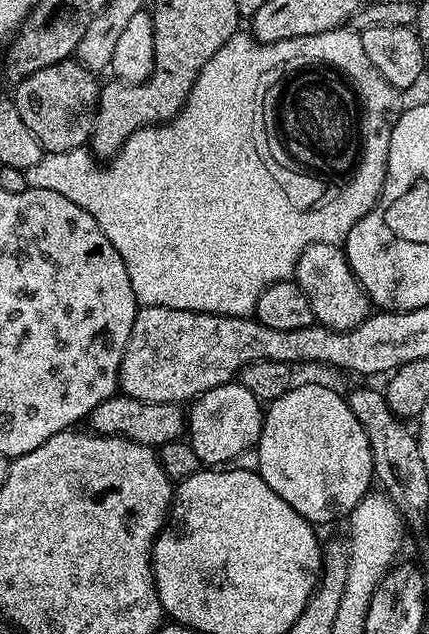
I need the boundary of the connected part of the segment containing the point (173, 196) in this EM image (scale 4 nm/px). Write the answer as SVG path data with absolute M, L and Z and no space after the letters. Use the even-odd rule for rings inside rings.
M349 26L332 28L330 32L315 34L314 36L300 36L299 38L287 38L283 42L274 44L263 44L258 42L252 35L238 34L232 36L203 66L199 78L195 78L195 86L185 105L181 108L181 113L174 120L164 124L140 128L127 138L127 142L117 151L117 155L108 161L106 168L100 168L98 157L90 155L88 151L78 150L75 152L45 152L39 162L35 162L33 168L24 169L25 177L30 188L42 188L43 190L55 190L55 194L63 194L63 198L71 198L75 206L83 206L87 214L99 222L103 234L119 250L119 258L127 266L127 274L131 278L131 290L135 290L135 298L138 305L150 308L151 306L163 306L171 310L191 310L192 312L206 312L216 316L244 316L252 317L257 310L257 299L267 286L271 286L280 280L288 280L297 271L299 254L307 250L315 242L327 242L328 244L341 244L347 238L351 226L359 222L377 204L377 199L381 196L381 191L387 178L387 150L391 146L391 130L395 122L401 117L403 103L401 104L402 93L375 66L371 66L371 58L367 58L367 50L363 50L360 31ZM305 56L319 56L323 60L329 60L333 64L341 64L343 70L347 70L353 78L355 84L361 90L363 100L275 100L277 94L277 82L287 74L287 70L293 70L293 66L299 66L299 62L305 60ZM295 162L297 166L303 166L310 170L352 170L356 175L356 180L346 189L344 195L340 196L329 207L324 207L324 211L313 212L309 216L301 216L301 212L281 212L273 224L269 224L269 172L261 168L261 164L290 164Z

